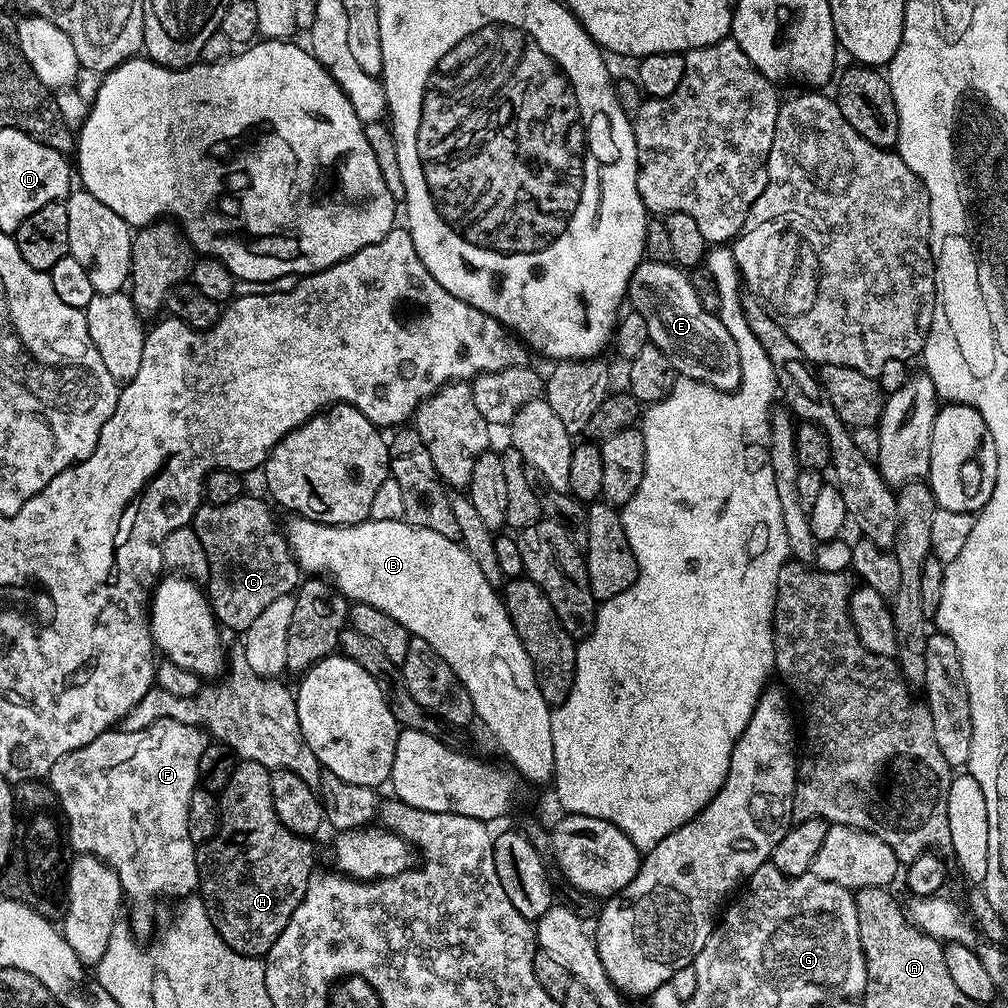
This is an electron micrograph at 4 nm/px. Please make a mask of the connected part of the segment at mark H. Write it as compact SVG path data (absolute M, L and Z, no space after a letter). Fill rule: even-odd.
M240 760L239 763L237 763L234 774L230 778L230 782L218 796L218 803L220 805L220 825L216 831L216 837L206 844L199 845L196 850L196 868L200 872L198 895L200 899L203 900L206 910L210 914L213 926L218 930L218 934L221 938L223 938L235 952L241 952L244 956L255 956L257 958L267 957L270 946L274 946L278 934L282 934L282 930L286 930L286 926L290 922L294 910L298 910L298 906L306 894L308 883L312 881L314 875L314 869L312 869L312 867L316 864L316 852L312 849L313 841L299 836L298 834L294 834L290 830L286 830L286 826L282 826L278 814L274 814L274 798L270 794L271 777L272 772L266 766L262 766L253 760Z

